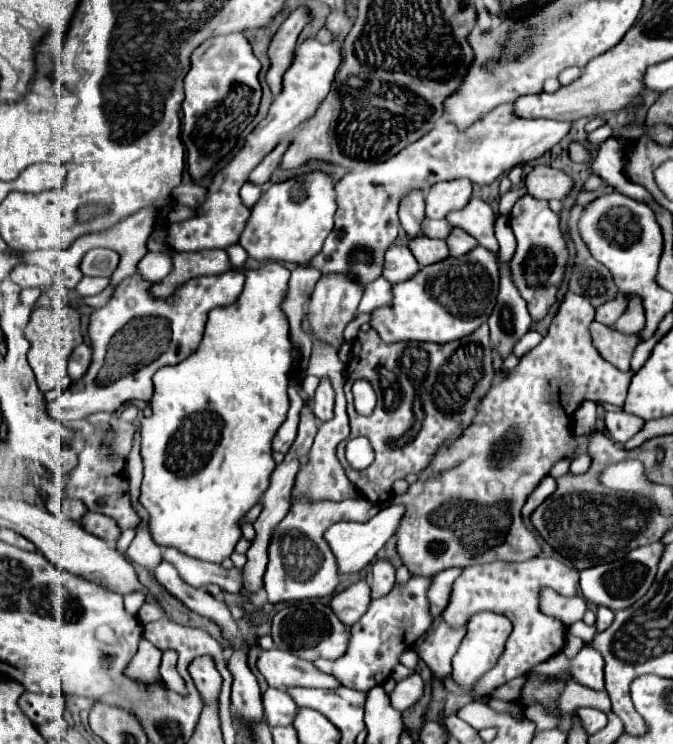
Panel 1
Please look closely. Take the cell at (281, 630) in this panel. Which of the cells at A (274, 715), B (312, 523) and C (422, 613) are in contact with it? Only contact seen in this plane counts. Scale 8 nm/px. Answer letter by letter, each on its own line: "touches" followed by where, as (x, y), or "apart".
A: apart
B: touches (306, 599)
C: touches (343, 654)

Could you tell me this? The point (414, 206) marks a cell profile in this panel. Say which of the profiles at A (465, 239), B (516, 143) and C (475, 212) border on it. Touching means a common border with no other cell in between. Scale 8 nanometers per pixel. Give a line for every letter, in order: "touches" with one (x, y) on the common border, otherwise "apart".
A: apart
B: touches (402, 201)
C: apart

